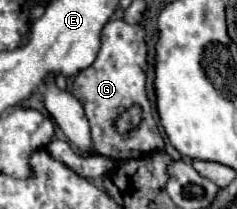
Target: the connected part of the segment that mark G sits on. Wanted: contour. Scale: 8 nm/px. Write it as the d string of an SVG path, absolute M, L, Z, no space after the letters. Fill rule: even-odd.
M112 19L102 29L102 47L96 61L76 75L72 95L82 103L90 121L94 141L92 153L110 157L112 161L128 161L164 149L164 141L158 133L156 121L152 117L152 107L144 89L146 75L142 65L146 65L146 53L148 47L144 41L144 29L140 25L128 25L122 19ZM132 105L138 105L142 109L142 121L126 133L116 131L118 117Z

